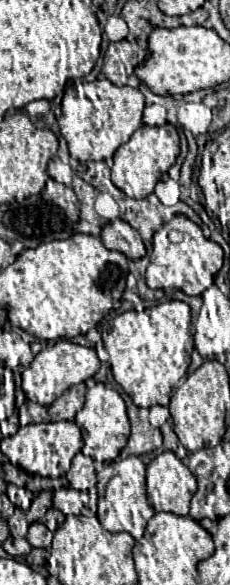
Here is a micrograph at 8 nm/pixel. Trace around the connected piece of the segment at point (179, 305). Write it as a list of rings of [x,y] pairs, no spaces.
[[[166,301],[140,313],[126,311],[112,321],[110,331],[104,335],[104,347],[110,355],[110,369],[116,383],[138,407],[170,403],[172,387],[186,375],[190,353],[194,349],[190,319],[188,303]]]

